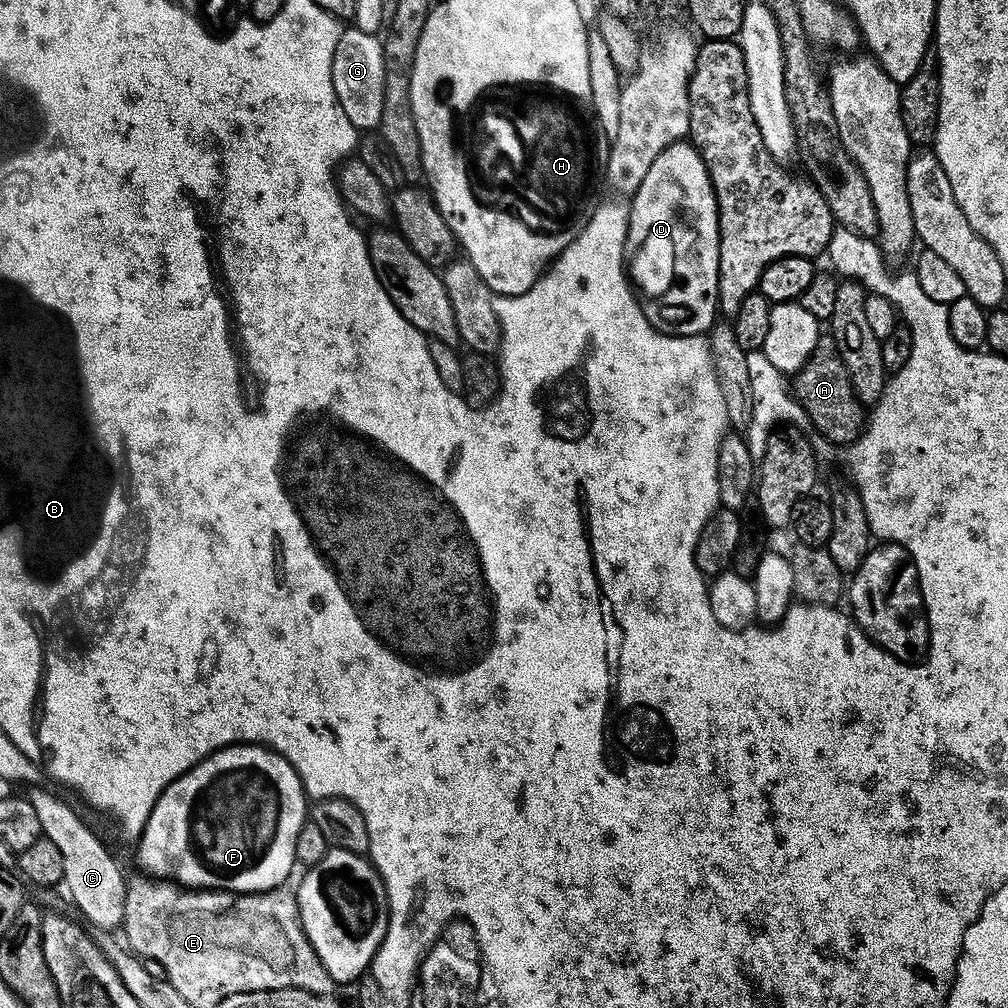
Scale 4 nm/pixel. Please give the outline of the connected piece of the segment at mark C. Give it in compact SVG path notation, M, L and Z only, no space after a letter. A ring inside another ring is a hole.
M36 786L27 793L26 798L38 814L38 823L44 831L43 839L54 842L62 853L64 866L63 887L68 888L68 896L76 903L76 908L85 916L93 929L116 930L124 923L124 903L126 902L126 872L120 869L112 852L96 837L96 832L60 797L50 792L43 792L43 787Z

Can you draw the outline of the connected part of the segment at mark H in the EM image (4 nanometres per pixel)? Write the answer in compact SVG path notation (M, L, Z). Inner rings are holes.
M501 84L493 88L489 88L487 92L481 93L476 99L476 103L472 105L467 113L468 125L464 128L464 144L462 140L462 152L465 157L468 157L468 166L471 171L468 181L472 187L472 193L476 195L481 204L496 206L501 203L500 194L504 193L506 199L509 200L506 204L507 211L512 215L517 216L523 224L530 226L535 232L568 232L569 230L578 230L587 223L592 212L597 206L600 192L600 180L605 179L605 165L608 163L608 154L606 151L606 137L600 131L600 125L596 122L596 116L583 103L577 102L572 97L565 94L548 94L552 96L543 96L543 91L534 90L530 84ZM476 170L488 172L486 174L476 174Z

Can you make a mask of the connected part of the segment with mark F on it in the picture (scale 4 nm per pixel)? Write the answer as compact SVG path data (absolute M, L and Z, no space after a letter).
M234 744L226 748L219 748L210 753L204 760L199 760L186 774L182 774L158 798L154 810L150 810L150 818L146 822L143 832L138 837L140 845L136 848L136 860L143 871L153 878L171 878L175 883L189 890L219 890L221 892L269 892L271 888L281 887L284 879L291 874L292 868L297 867L294 854L294 838L298 838L298 830L302 830L306 813L310 804L294 766L286 762L270 748L258 744Z

